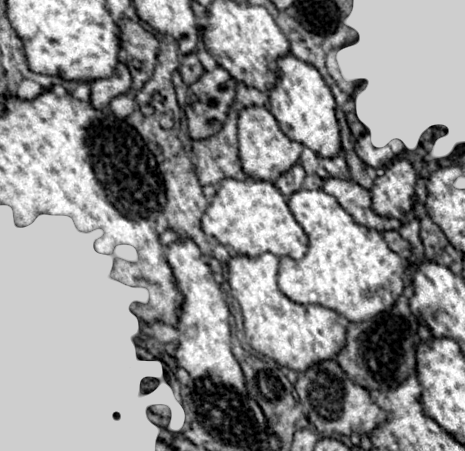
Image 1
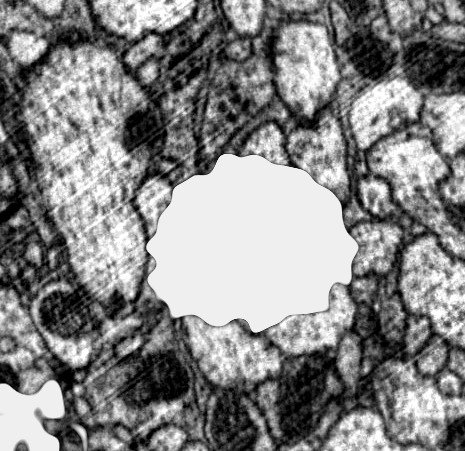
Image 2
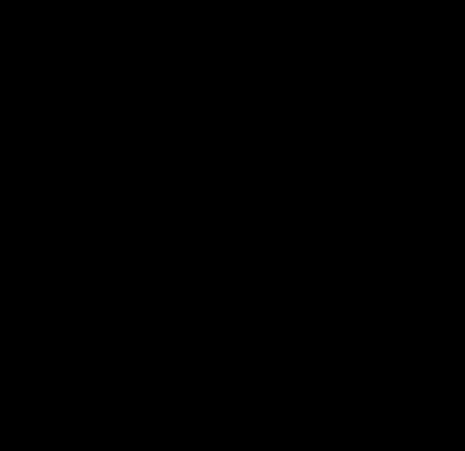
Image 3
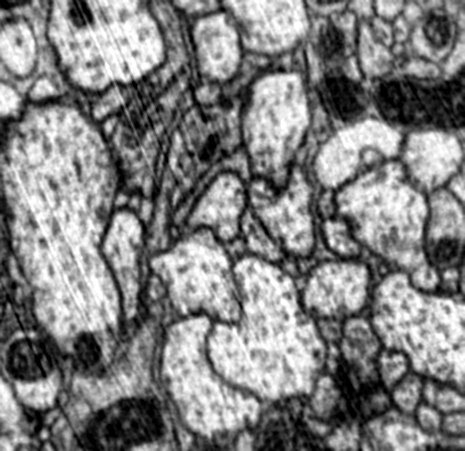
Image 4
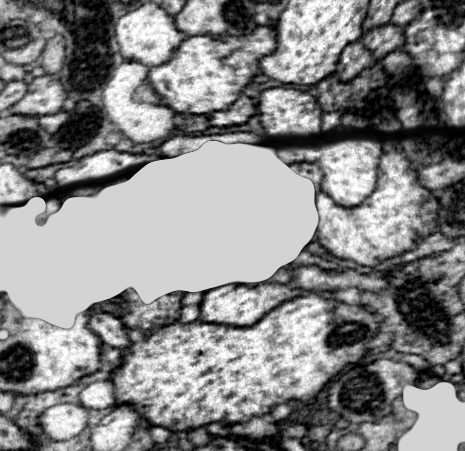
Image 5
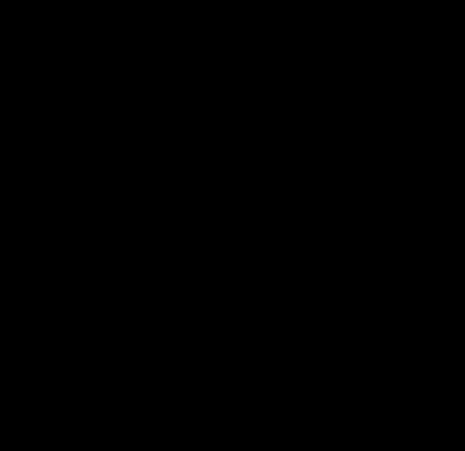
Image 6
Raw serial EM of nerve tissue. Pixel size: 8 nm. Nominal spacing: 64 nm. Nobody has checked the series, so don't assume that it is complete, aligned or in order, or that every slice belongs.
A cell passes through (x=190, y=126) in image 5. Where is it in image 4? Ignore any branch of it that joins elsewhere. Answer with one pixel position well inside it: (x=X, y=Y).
(x=327, y=209)

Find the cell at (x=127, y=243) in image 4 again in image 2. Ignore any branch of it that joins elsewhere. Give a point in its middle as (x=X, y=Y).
(x=155, y=202)

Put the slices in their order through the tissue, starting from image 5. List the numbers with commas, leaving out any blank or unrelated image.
5, 4, 2, 1

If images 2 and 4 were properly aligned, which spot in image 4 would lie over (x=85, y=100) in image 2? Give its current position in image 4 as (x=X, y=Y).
(x=54, y=146)

